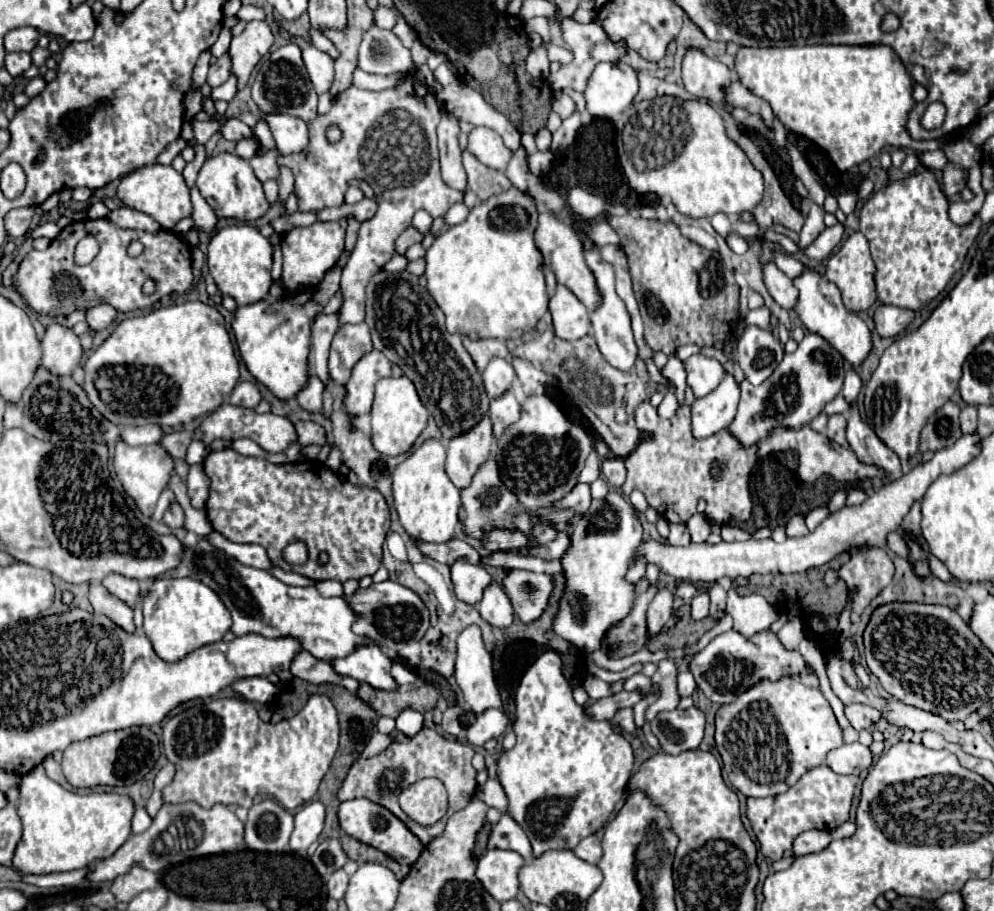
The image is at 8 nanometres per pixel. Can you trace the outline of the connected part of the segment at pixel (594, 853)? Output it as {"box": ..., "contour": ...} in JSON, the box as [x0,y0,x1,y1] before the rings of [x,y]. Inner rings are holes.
{"box":[572,835,602,865],"contour":[[[590,835],[586,839],[582,839],[574,849],[572,849],[580,859],[596,865],[602,857],[602,849],[600,849],[600,839],[596,835]]]}

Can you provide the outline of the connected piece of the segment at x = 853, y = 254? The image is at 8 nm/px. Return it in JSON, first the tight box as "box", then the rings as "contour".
{"box":[826,231,878,313],"contour":[[[856,231],[852,233],[846,243],[834,253],[830,255],[828,263],[826,263],[826,279],[832,281],[840,291],[842,291],[842,299],[848,311],[856,313],[856,311],[866,311],[868,307],[872,307],[878,299],[876,293],[876,283],[874,283],[874,273],[876,273],[876,265],[870,257],[870,247],[868,247],[868,239]]]}

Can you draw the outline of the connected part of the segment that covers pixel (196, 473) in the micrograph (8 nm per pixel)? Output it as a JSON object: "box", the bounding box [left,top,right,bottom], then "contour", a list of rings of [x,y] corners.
{"box":[186,465,210,509],"contour":[[[200,465],[190,467],[186,485],[188,485],[188,495],[190,495],[190,501],[192,501],[192,507],[204,509],[206,501],[210,497],[210,479]]]}

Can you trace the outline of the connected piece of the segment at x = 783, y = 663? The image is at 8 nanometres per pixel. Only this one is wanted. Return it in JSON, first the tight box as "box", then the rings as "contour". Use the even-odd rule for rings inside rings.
{"box":[690,629,808,705],"contour":[[[730,629],[716,635],[700,653],[696,653],[690,663],[690,671],[694,673],[698,687],[712,703],[728,705],[758,681],[780,681],[782,677],[800,677],[808,673],[806,665],[804,657],[798,651],[788,651],[770,629],[760,631],[754,637],[744,637]]]}

